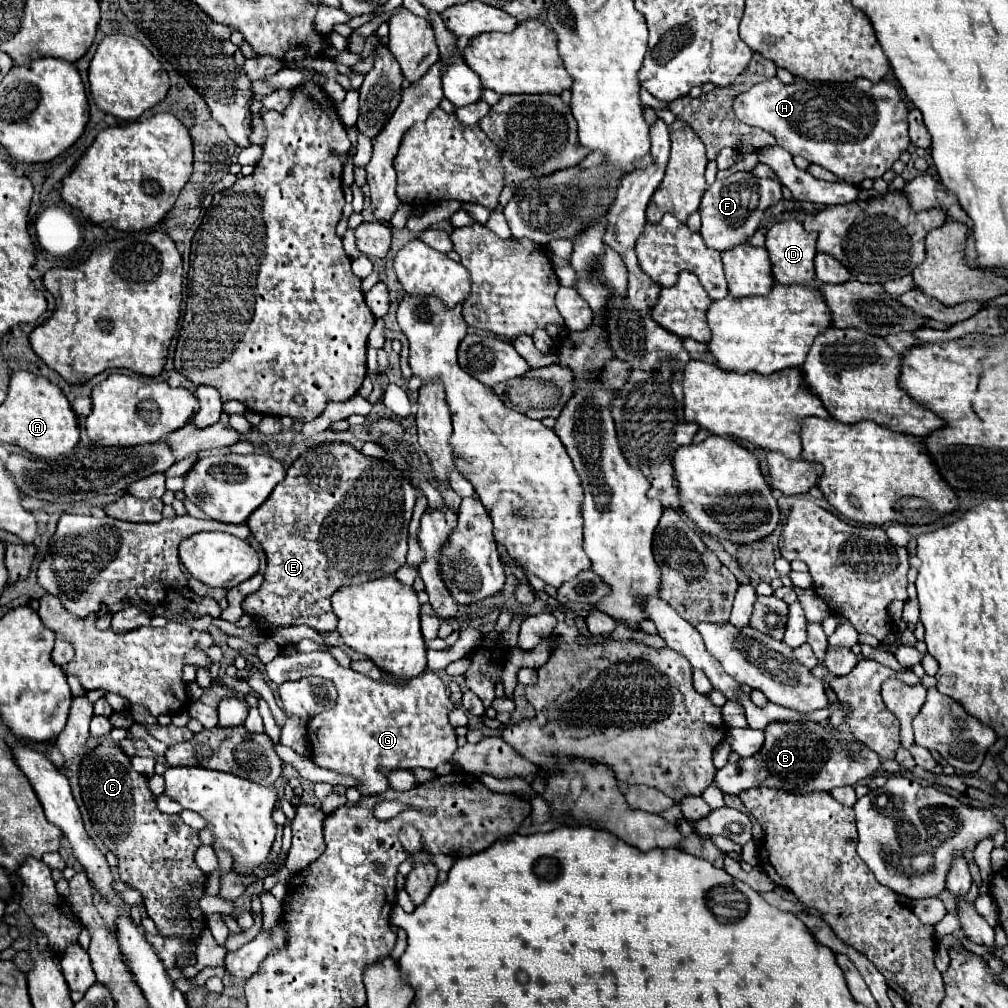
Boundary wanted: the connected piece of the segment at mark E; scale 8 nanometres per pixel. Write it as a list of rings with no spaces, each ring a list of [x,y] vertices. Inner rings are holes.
[[[320,443],[320,445],[314,445],[310,449],[306,449],[292,465],[290,469],[286,471],[286,477],[282,483],[278,483],[278,489],[274,489],[274,493],[270,495],[270,501],[266,501],[266,505],[260,505],[258,511],[254,511],[248,519],[248,527],[252,531],[252,535],[258,539],[258,543],[262,545],[262,549],[266,551],[266,557],[268,557],[268,567],[266,567],[266,573],[264,573],[264,581],[260,585],[258,591],[246,595],[244,603],[242,603],[242,609],[244,613],[248,615],[254,615],[258,619],[264,621],[264,625],[260,625],[260,629],[264,631],[270,631],[272,627],[280,625],[280,627],[292,627],[292,625],[308,625],[320,633],[326,633],[326,631],[334,631],[336,625],[338,625],[338,617],[334,615],[332,611],[332,605],[330,605],[330,597],[334,591],[342,589],[342,587],[348,587],[348,585],[360,585],[360,583],[366,583],[366,581],[372,581],[372,579],[380,579],[380,577],[386,577],[386,575],[394,575],[404,563],[406,563],[406,553],[408,553],[408,545],[406,545],[406,539],[408,539],[408,525],[410,525],[410,519],[412,519],[412,509],[414,509],[414,503],[416,503],[416,489],[412,487],[412,483],[404,477],[404,473],[400,473],[394,465],[390,465],[388,461],[382,461],[382,459],[374,459],[374,457],[366,457],[362,455],[356,447],[348,445],[348,443]]]

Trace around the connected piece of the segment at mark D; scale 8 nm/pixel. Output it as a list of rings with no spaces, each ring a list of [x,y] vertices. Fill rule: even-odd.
[[[798,221],[776,223],[766,233],[766,249],[772,261],[772,277],[782,285],[792,283],[814,283],[814,257],[816,257],[816,233],[808,233]]]

